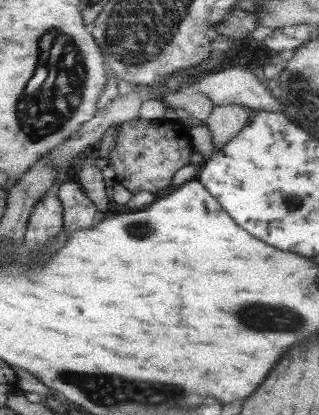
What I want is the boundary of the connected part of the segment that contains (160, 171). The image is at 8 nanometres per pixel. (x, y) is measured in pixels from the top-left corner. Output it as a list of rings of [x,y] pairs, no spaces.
[[[136,117],[121,124],[118,142],[110,153],[119,183],[132,194],[148,191],[155,195],[169,187],[176,172],[191,163],[194,149],[188,132],[189,128],[182,123],[165,118],[147,120]]]

